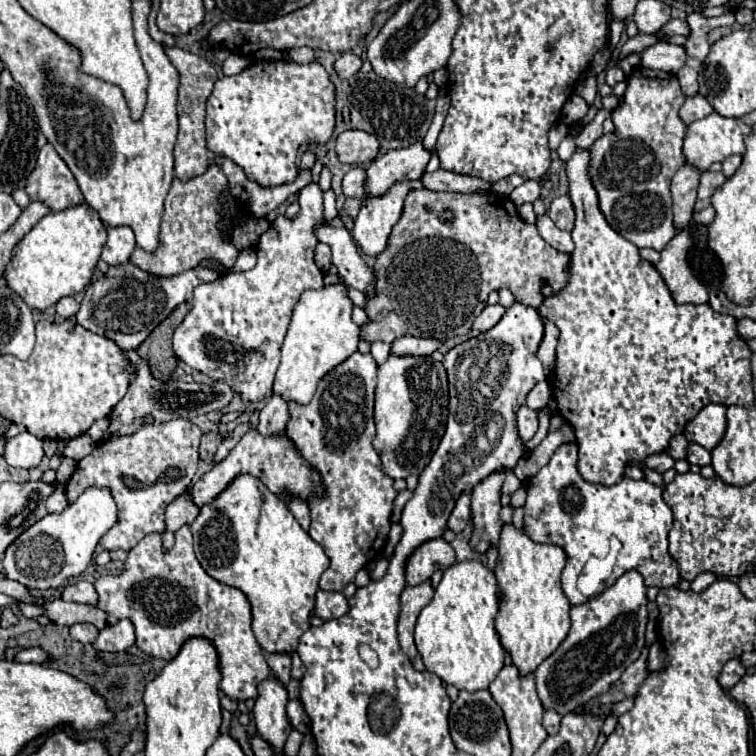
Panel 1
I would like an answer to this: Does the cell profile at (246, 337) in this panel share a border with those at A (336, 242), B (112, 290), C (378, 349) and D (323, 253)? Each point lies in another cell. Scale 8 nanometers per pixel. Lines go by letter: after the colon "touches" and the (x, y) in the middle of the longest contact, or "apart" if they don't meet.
A: touches (316, 232)
B: touches (201, 284)
C: apart
D: touches (315, 261)

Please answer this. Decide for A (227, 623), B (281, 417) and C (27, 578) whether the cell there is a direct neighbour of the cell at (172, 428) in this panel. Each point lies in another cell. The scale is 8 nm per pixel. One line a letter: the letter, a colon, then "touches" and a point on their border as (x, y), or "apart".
A: touches (143, 538)
B: apart
C: touches (113, 500)

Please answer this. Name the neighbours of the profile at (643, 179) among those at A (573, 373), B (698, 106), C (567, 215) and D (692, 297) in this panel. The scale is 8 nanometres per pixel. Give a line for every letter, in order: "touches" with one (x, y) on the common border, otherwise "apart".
A: touches (601, 210)
B: touches (679, 113)
C: apart
D: touches (669, 241)

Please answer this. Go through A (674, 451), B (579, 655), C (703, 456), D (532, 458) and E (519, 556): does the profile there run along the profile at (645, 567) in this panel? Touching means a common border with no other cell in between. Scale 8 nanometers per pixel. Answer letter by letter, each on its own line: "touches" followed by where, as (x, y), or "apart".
A: apart
B: touches (630, 570)
C: apart
D: touches (549, 459)
E: touches (563, 567)

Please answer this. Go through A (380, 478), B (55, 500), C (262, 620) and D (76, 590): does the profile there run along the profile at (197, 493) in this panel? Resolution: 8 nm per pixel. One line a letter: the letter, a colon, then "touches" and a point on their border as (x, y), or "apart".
A: touches (310, 463)
B: apart
C: touches (254, 477)
D: apart

